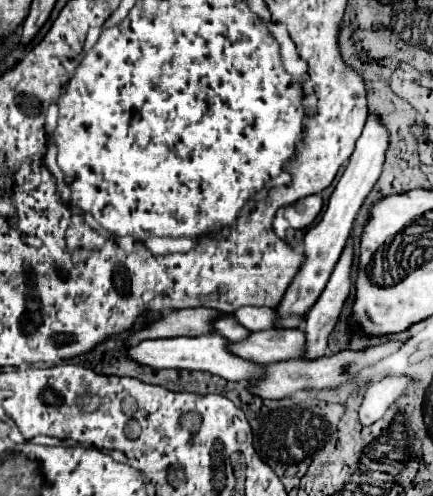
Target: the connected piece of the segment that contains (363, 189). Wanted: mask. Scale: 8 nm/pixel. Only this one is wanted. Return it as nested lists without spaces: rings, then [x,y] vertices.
[[[369,115],[365,129],[355,145],[355,151],[349,159],[349,165],[345,169],[345,173],[341,175],[339,183],[335,185],[335,191],[327,203],[327,211],[323,213],[321,221],[309,229],[309,233],[303,237],[303,263],[295,275],[295,279],[291,281],[289,289],[285,291],[281,303],[277,305],[277,323],[275,329],[297,329],[301,327],[301,323],[305,321],[307,311],[315,305],[315,301],[319,299],[323,287],[327,285],[327,279],[333,271],[333,267],[337,265],[343,247],[351,235],[351,227],[355,221],[355,215],[359,211],[359,207],[363,205],[365,197],[369,195],[371,187],[377,183],[379,175],[381,175],[381,167],[383,167],[383,159],[385,159],[385,149],[387,149],[387,129],[383,127],[383,123],[375,117]]]

